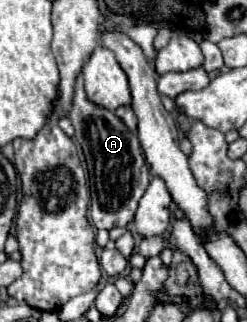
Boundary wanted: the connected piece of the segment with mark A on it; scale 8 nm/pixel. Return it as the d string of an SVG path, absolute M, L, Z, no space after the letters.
M83 74L75 80L73 106L69 110L69 120L75 128L75 140L81 144L91 186L91 222L95 228L111 230L115 226L127 226L137 210L137 204L149 186L149 172L145 168L145 158L137 134L133 134L115 112L91 102L83 88Z

